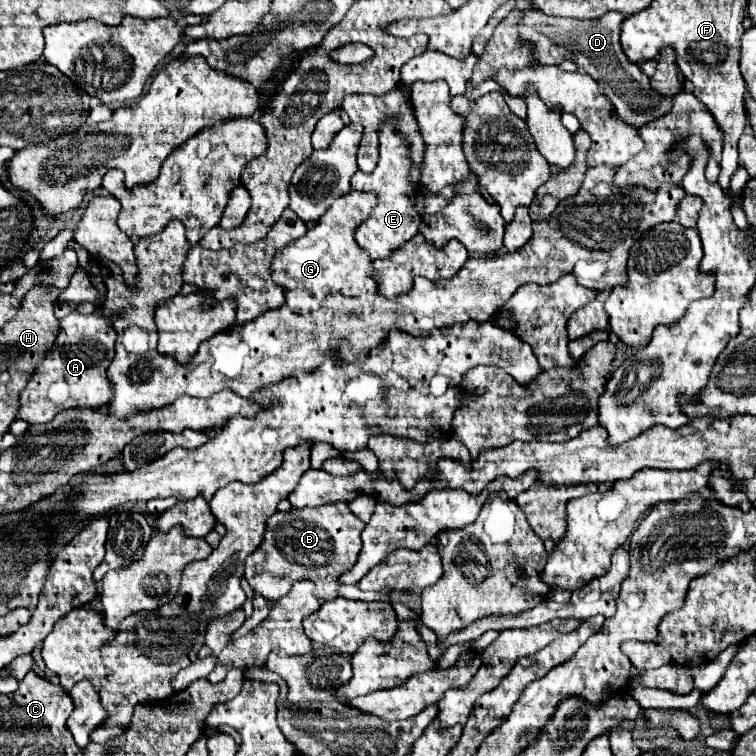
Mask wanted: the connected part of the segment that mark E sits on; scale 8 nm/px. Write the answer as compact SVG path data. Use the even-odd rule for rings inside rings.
M386 121L380 129L380 161L372 173L358 171L352 179L354 191L364 193L376 193L378 205L372 209L368 219L356 229L356 241L358 245L368 251L372 259L384 259L394 249L398 249L406 239L412 239L418 233L420 225L420 213L416 211L416 187L410 185L408 173L410 173L410 157L408 157L408 143L398 135L392 127L392 121Z

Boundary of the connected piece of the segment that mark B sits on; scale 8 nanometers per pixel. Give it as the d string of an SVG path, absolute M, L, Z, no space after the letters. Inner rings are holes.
M328 503L322 507L306 507L306 509L288 509L288 511L276 511L266 521L266 535L260 547L246 559L246 579L252 589L256 589L262 597L274 599L284 595L284 587L292 587L292 581L308 579L320 589L320 599L334 599L338 585L338 575L342 571L348 571L356 559L358 551L362 547L360 533L364 529L364 523L352 515L348 509L348 503Z

